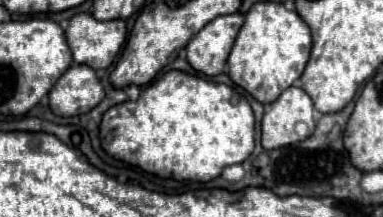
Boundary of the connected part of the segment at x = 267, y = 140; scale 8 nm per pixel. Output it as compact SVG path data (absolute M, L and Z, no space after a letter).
M301 87L285 89L263 115L263 147L279 149L307 139L315 131L313 101Z

